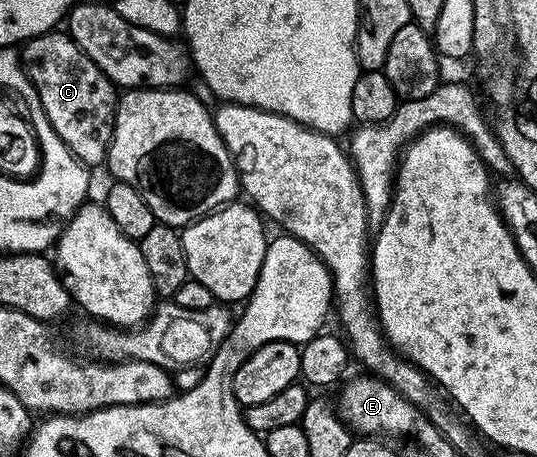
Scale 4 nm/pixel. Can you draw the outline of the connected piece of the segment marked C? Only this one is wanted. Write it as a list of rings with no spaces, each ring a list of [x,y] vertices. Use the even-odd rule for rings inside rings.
[[[56,29],[45,35],[38,35],[29,39],[21,47],[21,58],[29,68],[31,84],[37,89],[37,97],[43,106],[45,117],[49,125],[61,137],[61,141],[73,153],[84,167],[94,169],[95,166],[106,164],[109,145],[113,141],[115,128],[115,104],[117,102],[117,88],[101,69],[97,69],[94,61],[71,40],[66,30]]]

